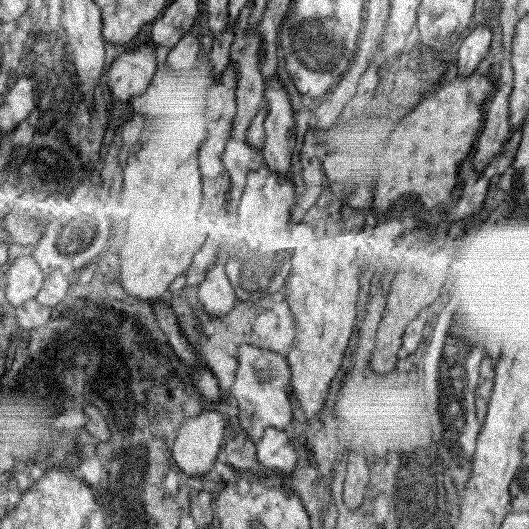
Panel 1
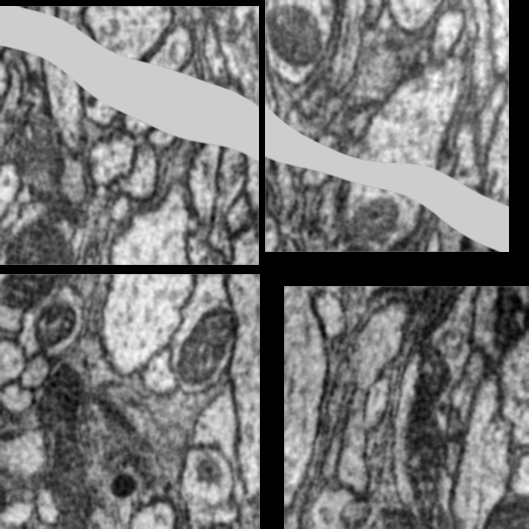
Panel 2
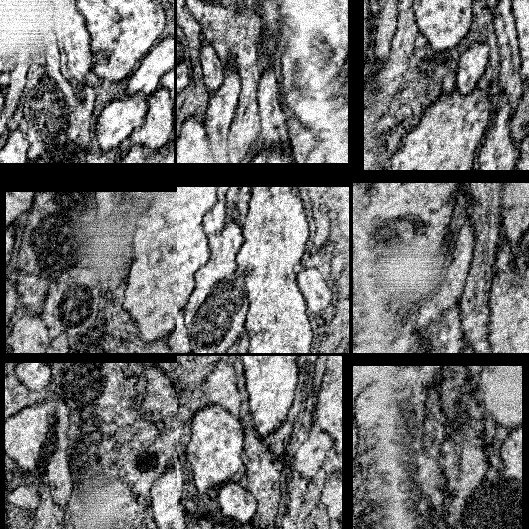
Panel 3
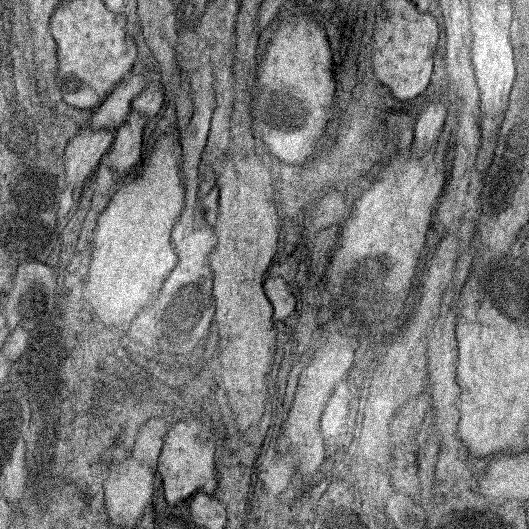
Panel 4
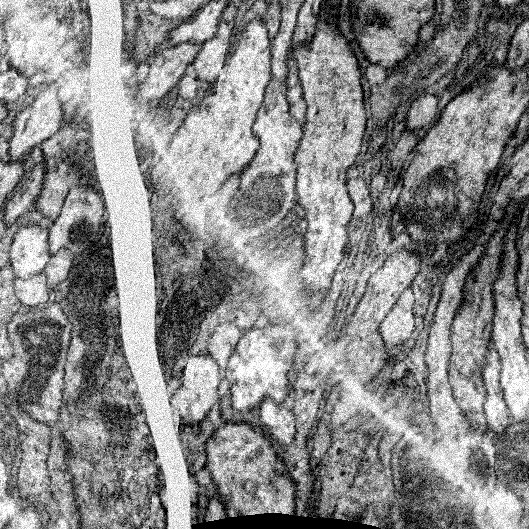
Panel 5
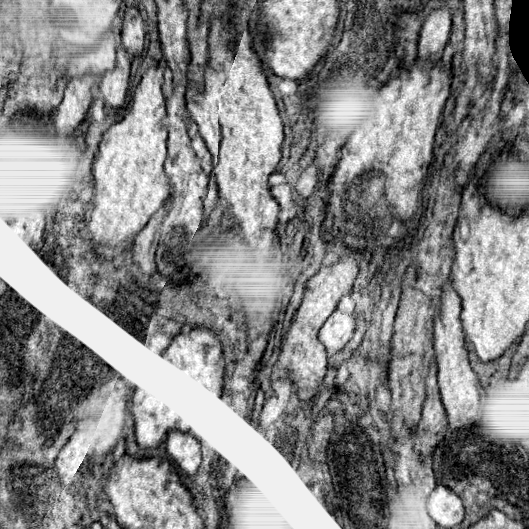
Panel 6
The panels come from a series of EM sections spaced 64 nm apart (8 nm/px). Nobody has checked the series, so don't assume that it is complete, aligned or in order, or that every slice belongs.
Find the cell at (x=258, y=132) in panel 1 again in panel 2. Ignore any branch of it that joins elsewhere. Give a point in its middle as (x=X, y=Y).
(x=238, y=217)

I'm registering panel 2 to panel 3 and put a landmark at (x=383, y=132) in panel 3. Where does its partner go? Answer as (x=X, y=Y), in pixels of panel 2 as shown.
(x=355, y=113)

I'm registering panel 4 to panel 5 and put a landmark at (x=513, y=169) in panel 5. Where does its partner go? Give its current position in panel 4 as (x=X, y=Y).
(x=441, y=257)

